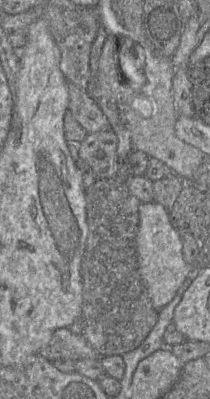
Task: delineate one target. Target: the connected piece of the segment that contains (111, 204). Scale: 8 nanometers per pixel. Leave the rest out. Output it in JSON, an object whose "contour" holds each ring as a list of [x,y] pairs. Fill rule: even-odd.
{"contour":[[[116,177],[98,179],[86,190],[88,236],[82,257],[83,302],[80,316],[67,328],[85,338],[100,356],[123,355],[140,346],[158,320],[147,288],[140,275],[136,237],[139,228],[141,202],[132,195],[124,181]]]}

